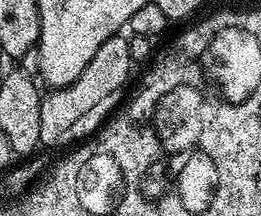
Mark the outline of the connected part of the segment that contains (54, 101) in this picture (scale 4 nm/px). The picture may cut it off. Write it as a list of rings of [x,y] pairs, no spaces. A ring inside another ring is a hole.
[[[117,35],[106,39],[106,43],[98,47],[94,59],[86,63],[86,71],[82,71],[82,75],[78,75],[74,83],[53,88],[48,91],[48,94],[47,92],[43,94],[40,103],[40,145],[72,147],[93,136],[117,112],[118,106],[125,100],[124,88],[127,87],[128,76],[132,72],[134,72],[134,66],[130,59],[128,37]],[[116,104],[118,104],[117,109]]]

